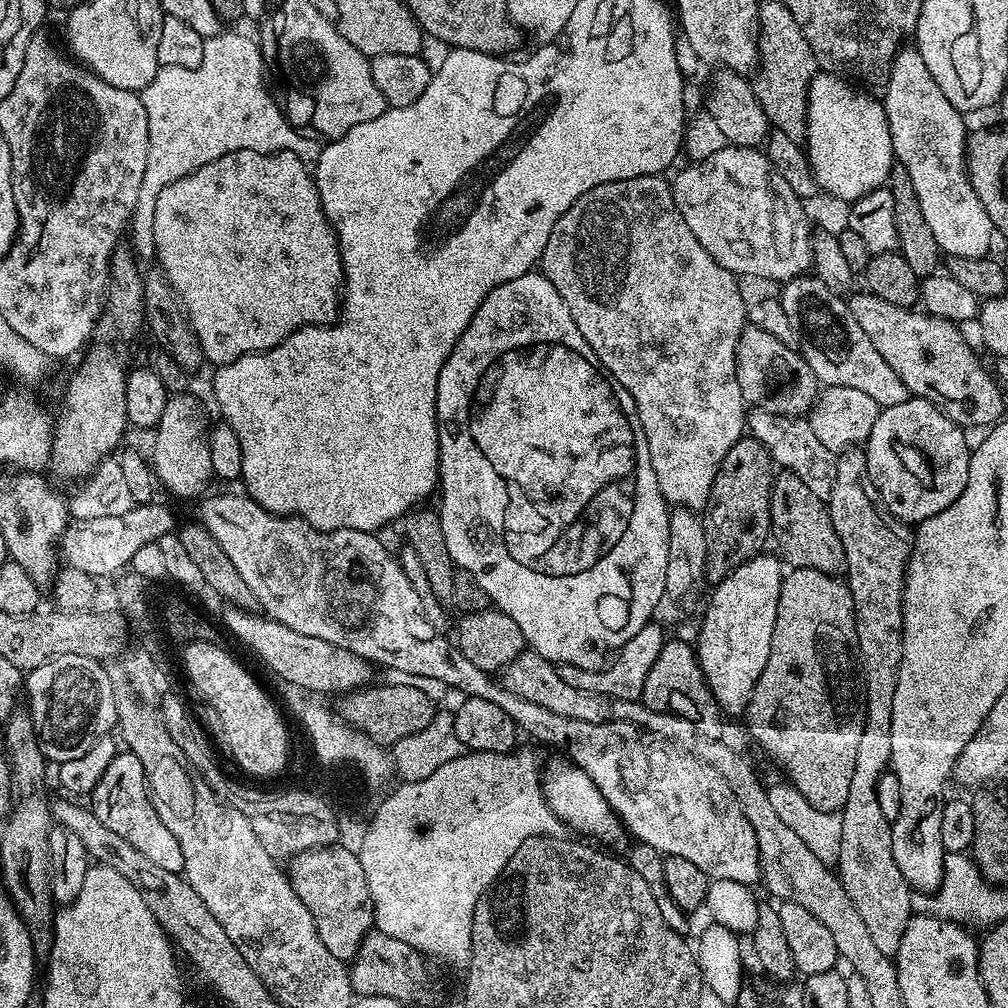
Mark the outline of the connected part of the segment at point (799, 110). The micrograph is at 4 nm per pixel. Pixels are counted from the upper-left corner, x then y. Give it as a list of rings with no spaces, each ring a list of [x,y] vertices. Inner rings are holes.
[[[781,2],[763,5],[760,13],[760,27],[760,55],[758,67],[754,72],[756,80],[751,81],[752,89],[766,114],[769,125],[797,142],[803,141],[806,136],[806,117],[808,115],[808,83],[812,81],[818,71],[813,51],[810,50],[810,45],[803,37],[802,30],[794,20],[793,14],[790,14],[787,6]]]

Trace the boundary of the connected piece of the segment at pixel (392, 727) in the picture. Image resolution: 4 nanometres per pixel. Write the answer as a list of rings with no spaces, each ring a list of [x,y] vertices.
[[[381,682],[377,688],[364,686],[353,691],[347,697],[344,704],[342,719],[351,728],[357,728],[362,734],[366,734],[381,746],[393,746],[407,735],[422,730],[432,721],[434,709],[432,709],[433,697],[423,692],[415,684],[389,684]]]

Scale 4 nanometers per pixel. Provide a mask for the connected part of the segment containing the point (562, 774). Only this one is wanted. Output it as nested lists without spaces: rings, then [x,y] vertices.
[[[564,758],[564,760],[552,760],[549,764],[545,763],[542,768],[542,787],[550,810],[554,810],[554,814],[567,829],[574,828],[578,831],[575,833],[584,838],[591,838],[593,841],[601,840],[601,842],[596,841],[601,845],[616,844],[626,836],[626,829],[620,817],[612,811],[606,798],[602,798],[590,774],[586,774],[586,770],[572,763],[571,759]]]

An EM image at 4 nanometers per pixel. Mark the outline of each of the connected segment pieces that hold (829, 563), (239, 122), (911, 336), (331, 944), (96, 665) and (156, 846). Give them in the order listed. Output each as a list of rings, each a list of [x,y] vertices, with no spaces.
[[[783,470],[775,473],[770,498],[770,518],[771,539],[776,539],[776,544],[780,547],[778,555],[789,569],[822,570],[822,574],[835,577],[845,571],[846,554],[842,550],[838,530],[834,530],[834,522],[830,522],[825,501],[818,499],[810,486],[806,486],[806,482],[798,478],[798,474]]]
[[[221,30],[216,36],[205,39],[204,53],[202,54],[202,62],[197,68],[179,68],[178,66],[170,66],[169,68],[161,66],[154,74],[154,78],[150,82],[150,86],[146,86],[142,93],[142,99],[146,106],[146,126],[148,127],[148,153],[146,154],[146,171],[142,173],[142,186],[138,186],[138,202],[132,211],[132,219],[130,221],[130,236],[132,232],[131,247],[134,249],[135,255],[141,261],[151,261],[156,254],[154,246],[154,206],[158,194],[162,194],[162,190],[166,190],[166,186],[170,186],[170,182],[176,182],[178,178],[182,178],[186,174],[198,170],[202,166],[206,166],[210,162],[214,162],[218,158],[222,158],[226,154],[230,154],[234,150],[254,150],[255,152],[293,152],[303,164],[314,166],[320,157],[320,149],[322,147],[319,139],[311,140],[308,136],[303,136],[294,125],[293,121],[286,115],[282,109],[276,105],[274,97],[268,93],[268,88],[264,85],[264,56],[260,53],[260,48],[248,36],[243,36],[240,32],[228,32]]]
[[[867,290],[853,291],[846,303],[850,314],[854,314],[854,322],[862,326],[870,342],[874,342],[874,350],[886,358],[890,370],[902,378],[913,397],[929,400],[965,430],[987,429],[1005,415],[1005,389],[989,369],[988,372],[984,369],[983,362],[960,333],[959,323],[929,315],[924,310],[882,302],[882,298]]]
[[[340,847],[311,848],[287,865],[286,875],[302,906],[310,910],[310,918],[314,918],[318,938],[322,938],[326,950],[330,950],[334,958],[350,962],[373,927],[374,913],[366,870],[362,870],[359,855],[353,849],[351,852]]]
[[[62,654],[61,657],[46,661],[45,664],[27,673],[26,700],[27,696],[26,707],[32,713],[40,749],[45,761],[52,763],[53,760],[53,765],[59,766],[74,758],[82,758],[82,754],[86,754],[86,750],[90,750],[94,742],[98,742],[102,736],[109,735],[117,727],[114,690],[110,686],[108,669],[101,661],[94,658]]]
[[[117,751],[110,766],[106,766],[106,774],[102,774],[98,786],[90,793],[90,807],[92,813],[102,822],[106,822],[106,826],[110,826],[114,834],[126,838],[130,846],[142,850],[142,854],[146,854],[146,858],[150,858],[155,865],[168,871],[183,873],[182,846],[178,846],[178,838],[174,838],[174,834],[166,830],[162,818],[158,818],[158,810],[154,810],[152,798],[148,794],[144,767],[133,752]]]

